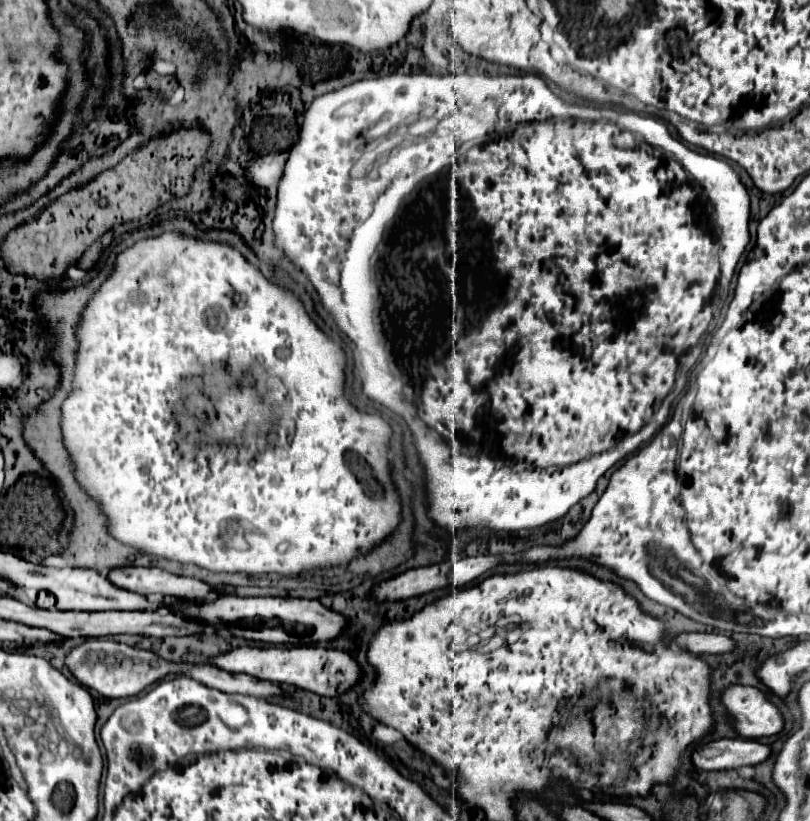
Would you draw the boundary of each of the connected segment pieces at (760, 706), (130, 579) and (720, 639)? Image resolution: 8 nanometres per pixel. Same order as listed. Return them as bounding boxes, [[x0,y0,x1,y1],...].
[[722,685,784,739],[106,567,214,599],[674,633,736,655]]

